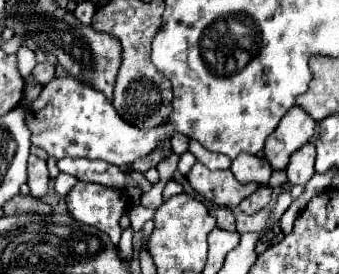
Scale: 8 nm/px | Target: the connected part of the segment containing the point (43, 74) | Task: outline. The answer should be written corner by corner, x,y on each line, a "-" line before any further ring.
45,61
45,63
37,63
31,75
33,75
33,79
35,79
37,83
45,85
45,83
49,83
49,81
53,79
53,75
55,75
55,65
49,63
49,61

